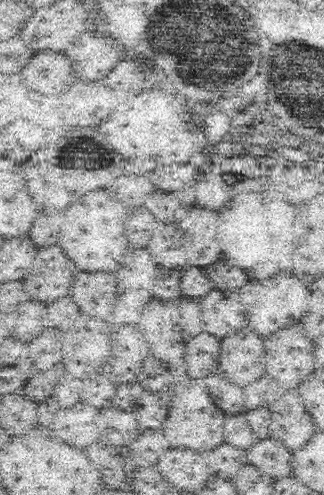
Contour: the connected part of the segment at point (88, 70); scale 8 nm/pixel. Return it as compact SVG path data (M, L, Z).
M94 32L78 38L64 50L68 52L69 59L72 58L75 80L106 80L110 72L122 62L116 52L116 44L110 38L104 38Z

